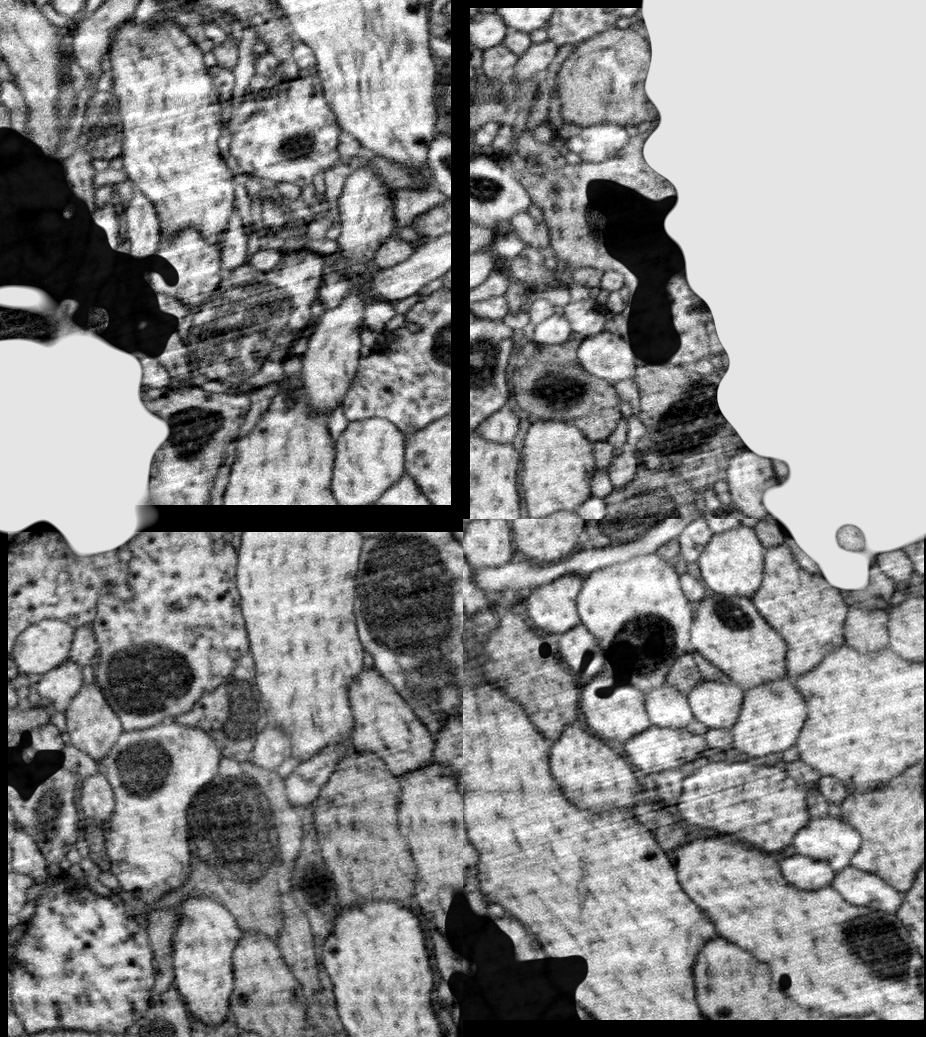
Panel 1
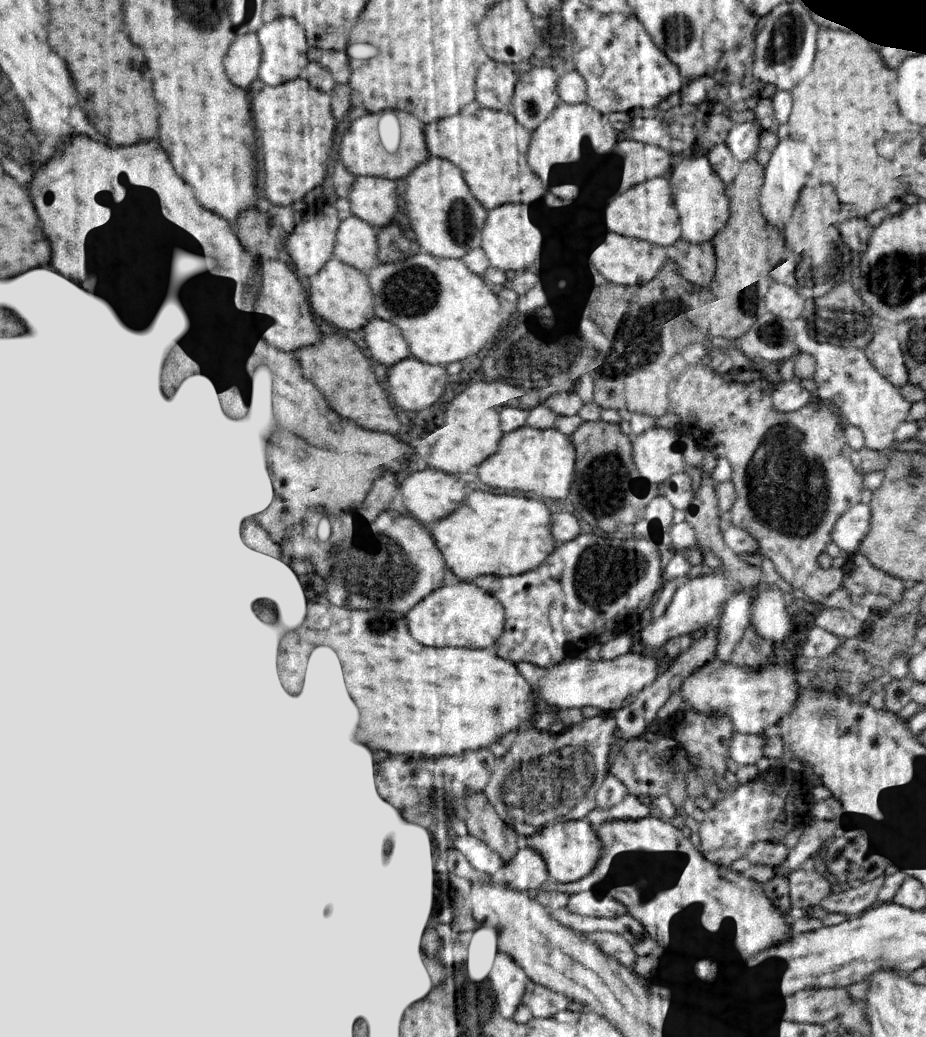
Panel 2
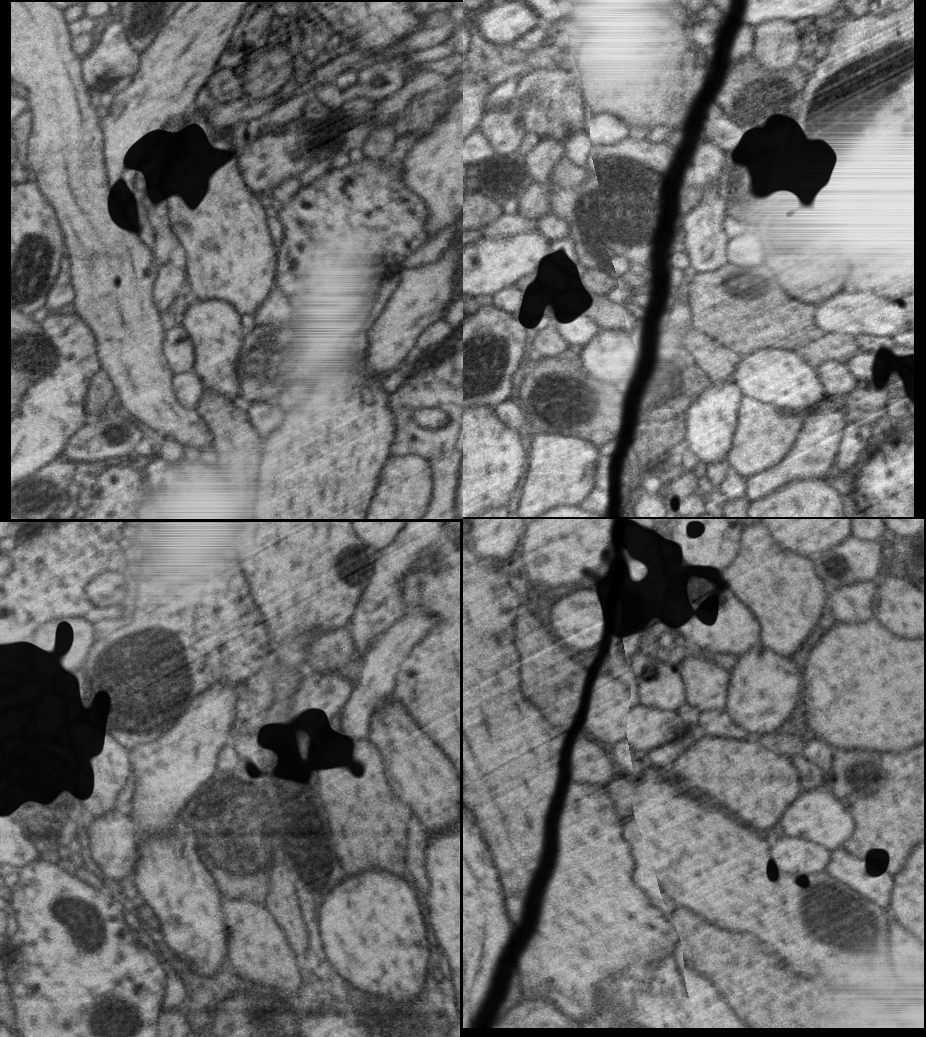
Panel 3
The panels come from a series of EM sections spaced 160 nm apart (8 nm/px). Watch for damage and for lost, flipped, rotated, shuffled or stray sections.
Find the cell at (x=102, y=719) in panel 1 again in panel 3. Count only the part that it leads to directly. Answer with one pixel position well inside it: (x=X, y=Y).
(x=104, y=768)

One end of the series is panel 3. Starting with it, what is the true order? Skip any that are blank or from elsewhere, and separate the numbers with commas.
3, 2, 1

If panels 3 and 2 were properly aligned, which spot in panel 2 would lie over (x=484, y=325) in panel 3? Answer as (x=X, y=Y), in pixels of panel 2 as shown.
(x=651, y=578)

